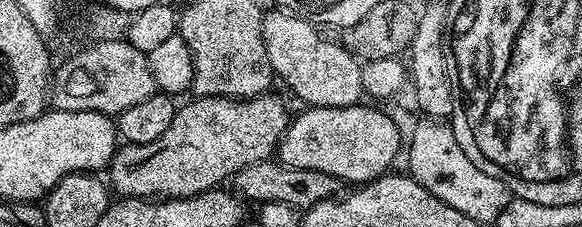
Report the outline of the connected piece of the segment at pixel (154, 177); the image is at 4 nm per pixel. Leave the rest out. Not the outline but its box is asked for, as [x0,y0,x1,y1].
[107,93,291,201]

